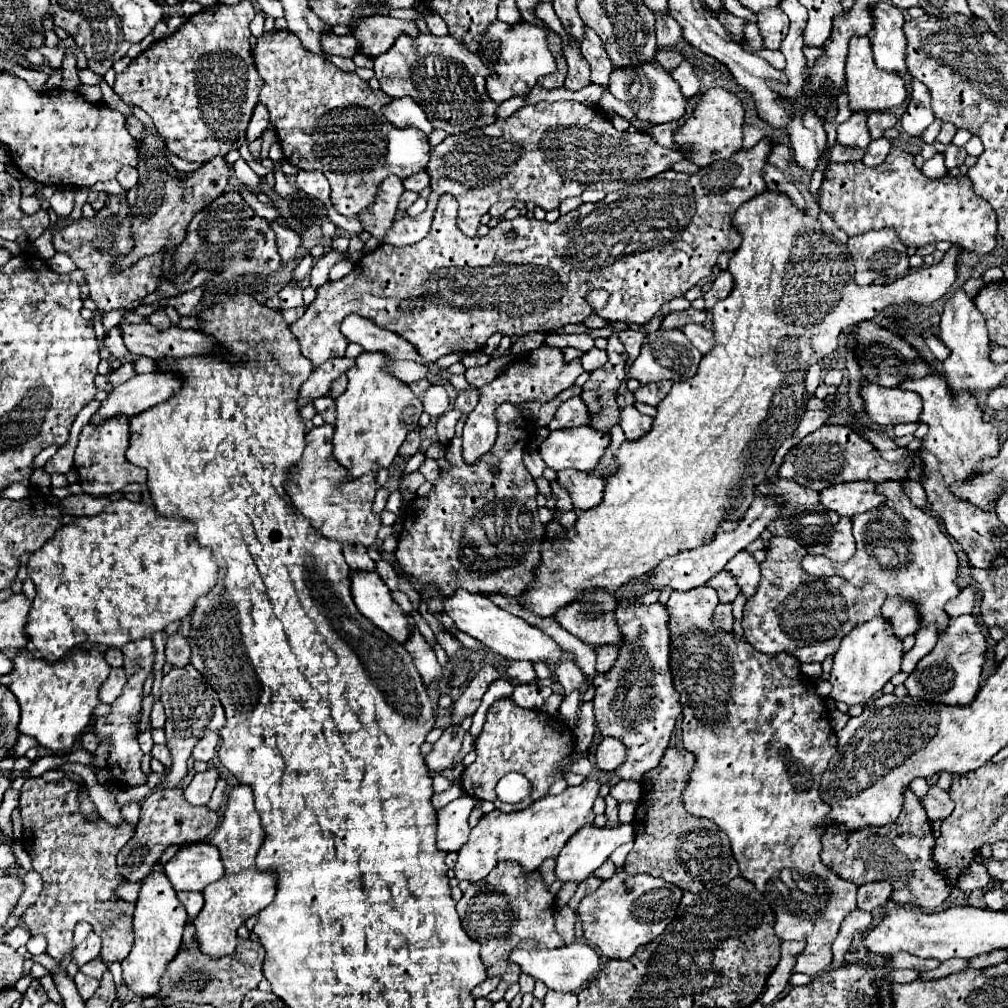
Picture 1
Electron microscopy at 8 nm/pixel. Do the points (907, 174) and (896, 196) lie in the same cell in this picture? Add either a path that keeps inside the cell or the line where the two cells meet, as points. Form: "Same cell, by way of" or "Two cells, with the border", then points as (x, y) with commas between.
Same cell, by way of (903, 191)

